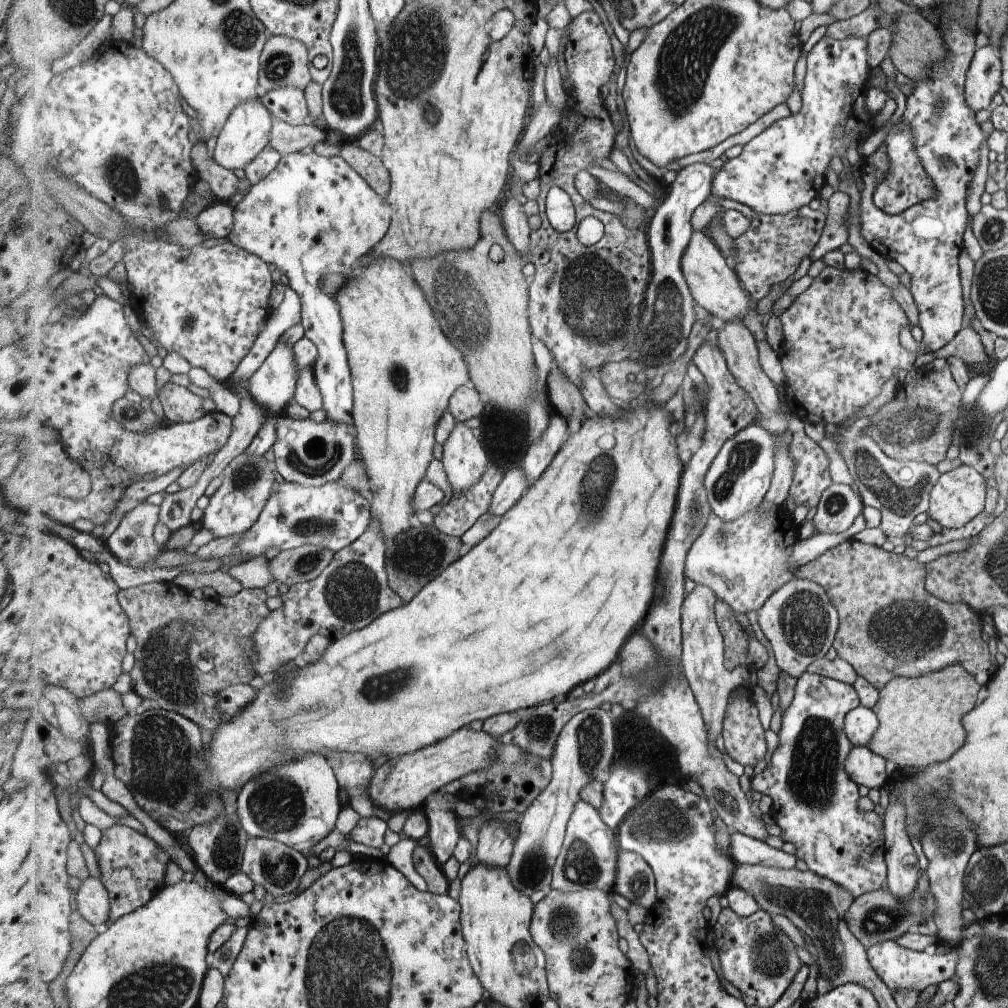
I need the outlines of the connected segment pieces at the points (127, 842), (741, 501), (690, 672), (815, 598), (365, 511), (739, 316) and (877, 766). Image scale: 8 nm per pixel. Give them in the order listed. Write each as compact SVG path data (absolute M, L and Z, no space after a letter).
M113 824L101 833L94 854L101 873L99 877L112 901L110 922L115 923L119 918L145 907L166 887L167 868L172 859L157 842L129 826Z
M751 424L724 445L705 476L710 506L719 517L735 521L761 506L776 470L775 446L774 437L759 424Z
M696 585L683 601L681 622L684 636L683 669L702 708L703 718L712 739L723 732L723 722L727 716L727 706L733 692L745 684L743 669L737 668L730 671L726 667L726 646L716 616L718 600L713 588Z
M795 578L775 591L757 612L758 624L772 646L780 670L800 679L815 661L825 659L834 647L840 614L822 584Z
M341 479L319 487L281 482L279 490L273 493L267 502L258 523L244 534L243 540L239 542L239 548L222 558L221 570L229 570L247 560L267 554L267 550L271 548L283 551L315 545L339 552L353 544L355 540L359 540L372 522L371 502L355 488L343 485Z
M707 229L694 231L690 246L682 259L682 270L692 296L702 311L725 323L742 321L752 331L757 342L767 343L767 332L765 332L767 317L759 314L756 302L744 289L744 283L739 279L734 265L729 262Z
M854 746L847 758L846 768L857 784L878 789L887 784L885 760L869 747Z

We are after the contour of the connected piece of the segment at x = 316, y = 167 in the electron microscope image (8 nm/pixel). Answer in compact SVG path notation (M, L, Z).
M291 153L284 156L267 178L253 185L251 192L236 205L232 234L228 237L239 248L256 254L289 278L289 285L301 298L302 321L306 337L318 346L319 356L314 364L314 376L323 395L323 409L327 419L337 423L354 423L354 381L351 380L350 360L343 344L343 319L339 303L322 291L321 276L341 272L353 266L355 260L366 257L385 238L390 230L394 207L381 196L341 156L320 156Z

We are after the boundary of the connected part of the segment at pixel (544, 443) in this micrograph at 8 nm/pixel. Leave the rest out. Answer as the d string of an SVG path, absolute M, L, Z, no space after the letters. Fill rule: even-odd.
M550 408L549 415L550 420L545 432L531 443L522 463L527 481L530 481L531 486L543 476L570 438L563 412Z

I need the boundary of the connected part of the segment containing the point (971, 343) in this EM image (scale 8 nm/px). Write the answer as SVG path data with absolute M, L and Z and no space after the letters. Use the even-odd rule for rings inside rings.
M963 326L953 340L947 342L939 351L933 354L918 353L915 358L915 370L922 369L931 358L954 357L963 362L966 369L975 370L976 372L989 373L991 364L989 358L984 352L979 334L969 326Z

